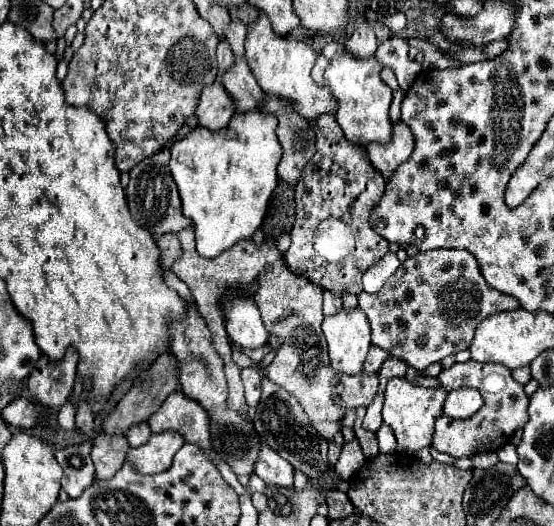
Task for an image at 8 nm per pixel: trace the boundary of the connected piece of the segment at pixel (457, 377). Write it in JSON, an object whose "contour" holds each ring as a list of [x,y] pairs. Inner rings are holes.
{"contour":[[[465,361],[465,363],[455,363],[449,369],[443,369],[439,375],[441,387],[451,391],[451,389],[459,389],[459,387],[475,387],[481,395],[483,395],[483,407],[471,417],[471,419],[451,419],[451,417],[441,417],[435,423],[435,435],[433,435],[433,447],[437,451],[449,453],[453,457],[469,457],[475,455],[477,451],[497,451],[499,447],[503,447],[505,443],[509,443],[509,437],[517,431],[523,429],[527,423],[527,405],[529,405],[529,397],[523,391],[523,385],[517,383],[511,377],[511,369],[503,367],[501,363],[477,363],[477,361]]]}

